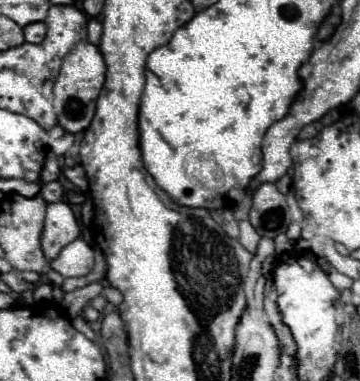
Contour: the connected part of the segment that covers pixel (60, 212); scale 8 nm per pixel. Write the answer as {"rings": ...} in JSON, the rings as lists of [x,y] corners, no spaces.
{"rings":[[[57,201],[47,205],[45,229],[43,229],[43,253],[51,261],[55,259],[65,245],[75,241],[81,235],[81,227],[75,219],[75,213],[67,201]]]}

